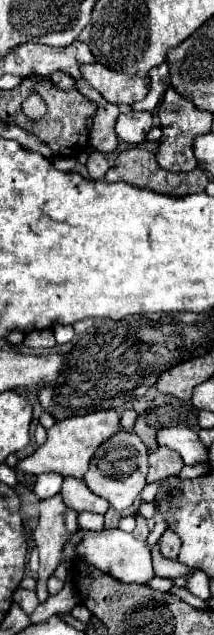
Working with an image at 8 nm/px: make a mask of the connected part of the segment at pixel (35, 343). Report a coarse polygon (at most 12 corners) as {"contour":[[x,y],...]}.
{"contour":[[51,328],[27,333],[27,347],[49,348],[56,345]]}

